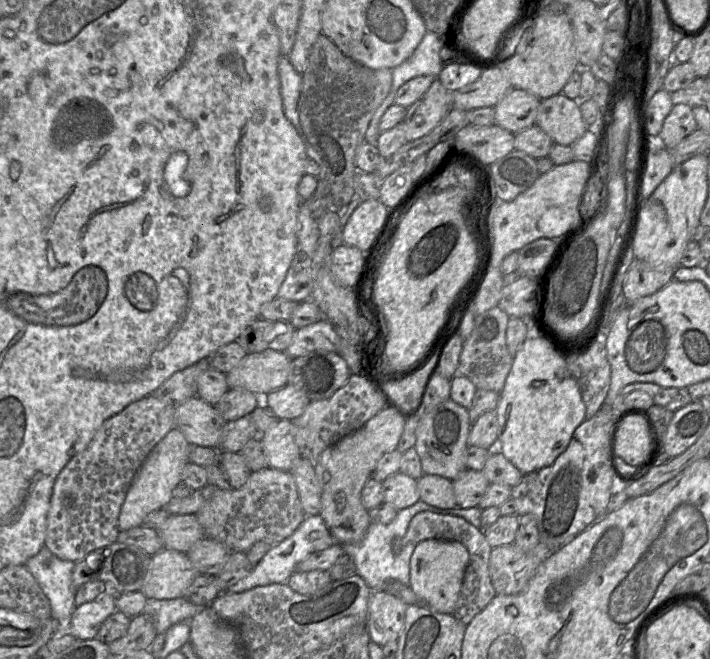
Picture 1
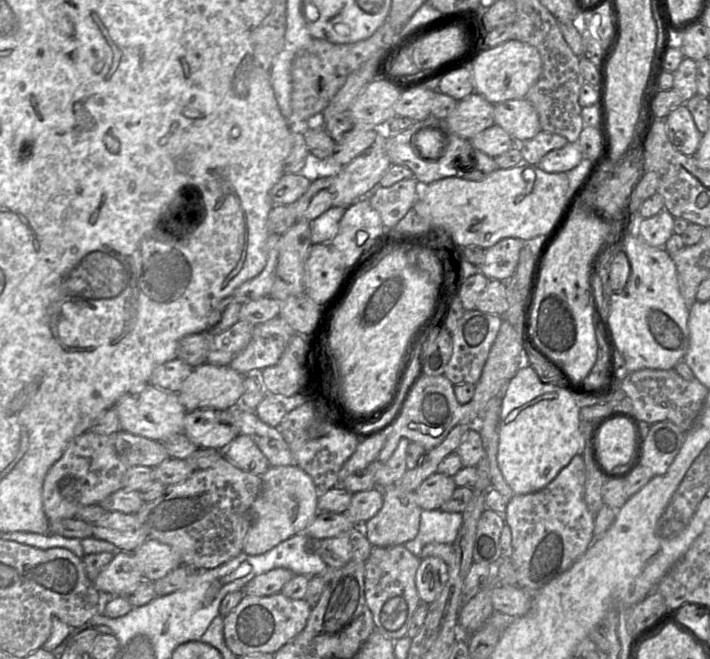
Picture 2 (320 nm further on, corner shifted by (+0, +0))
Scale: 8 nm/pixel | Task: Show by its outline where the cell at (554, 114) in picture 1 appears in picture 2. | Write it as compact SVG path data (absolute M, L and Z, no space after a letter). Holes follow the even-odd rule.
M513 99L494 104L494 123L502 127L515 142L535 137L541 129L534 106L527 99Z

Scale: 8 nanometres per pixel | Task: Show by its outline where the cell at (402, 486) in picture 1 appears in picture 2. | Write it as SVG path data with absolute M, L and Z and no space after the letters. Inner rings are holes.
M380 488L354 493L348 509L343 514L355 525L363 525L375 516L383 506L384 498Z

